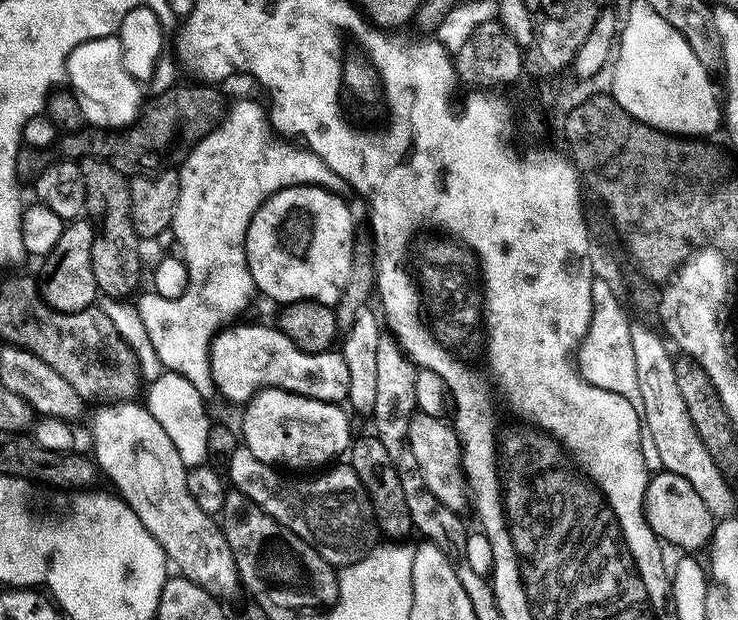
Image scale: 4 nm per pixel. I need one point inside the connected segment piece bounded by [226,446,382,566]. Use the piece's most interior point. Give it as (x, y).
(333, 514)

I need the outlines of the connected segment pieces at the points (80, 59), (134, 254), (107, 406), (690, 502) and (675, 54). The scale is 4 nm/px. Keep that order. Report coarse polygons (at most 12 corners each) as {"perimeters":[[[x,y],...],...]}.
{"perimeters":[[[119,35],[68,55],[67,87],[85,125],[124,130],[142,111],[142,89],[123,63]],[[79,161],[95,230],[94,282],[124,302],[140,284],[130,180]],[[140,402],[92,416],[94,463],[211,596],[238,592],[228,536]],[[673,472],[649,479],[644,513],[665,545],[696,554],[717,517]],[[648,3],[623,17],[610,95],[682,138],[721,127],[690,42]]]}

